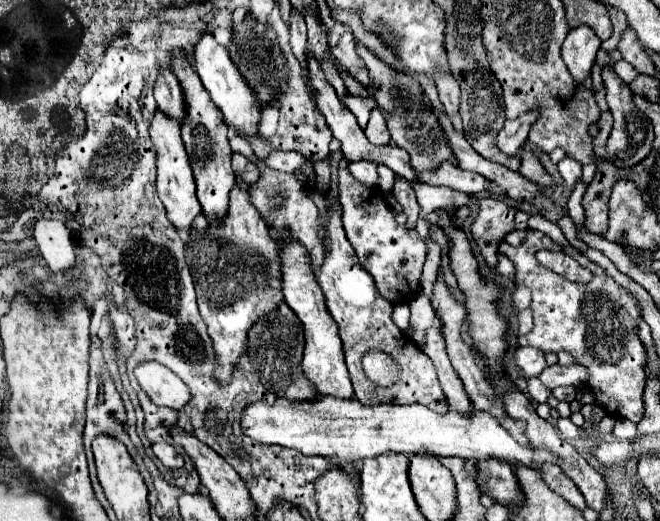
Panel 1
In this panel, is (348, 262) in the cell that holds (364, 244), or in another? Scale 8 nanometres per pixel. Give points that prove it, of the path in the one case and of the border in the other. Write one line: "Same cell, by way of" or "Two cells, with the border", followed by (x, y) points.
Two cells, with the border (339, 202), (343, 209), (342, 219), (346, 237), (356, 250), (360, 265), (373, 277), (379, 296), (387, 301)

